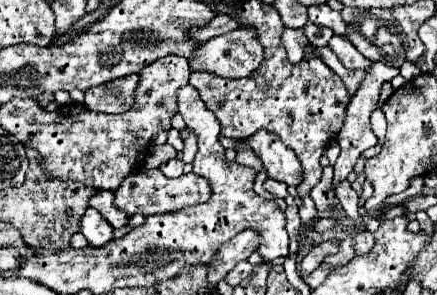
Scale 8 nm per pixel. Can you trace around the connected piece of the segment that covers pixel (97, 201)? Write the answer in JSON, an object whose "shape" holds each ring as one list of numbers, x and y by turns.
{"shape":[[95,192,89,198,89,206,99,210,105,216,105,220,109,220,111,224,125,224,125,214,113,206,113,194,111,192]]}

